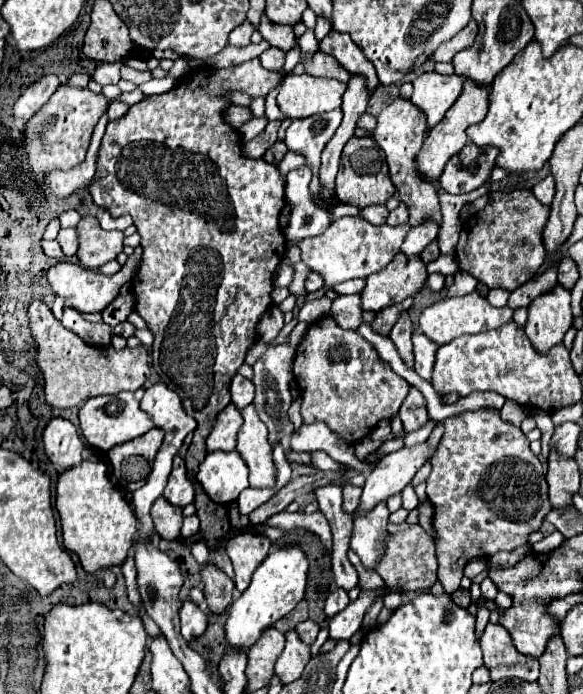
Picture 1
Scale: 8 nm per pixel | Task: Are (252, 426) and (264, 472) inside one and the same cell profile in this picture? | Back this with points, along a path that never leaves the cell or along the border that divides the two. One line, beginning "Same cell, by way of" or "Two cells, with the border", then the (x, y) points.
Same cell, by way of (260, 449)

